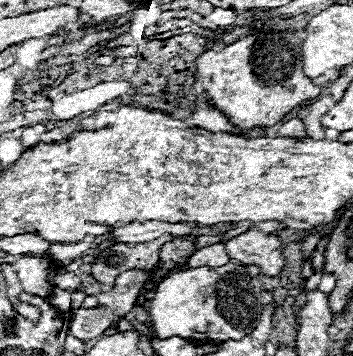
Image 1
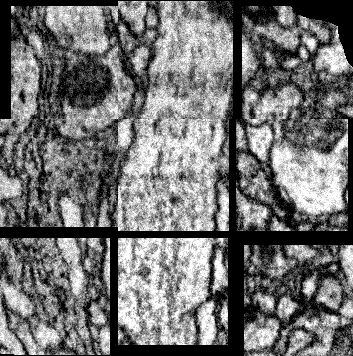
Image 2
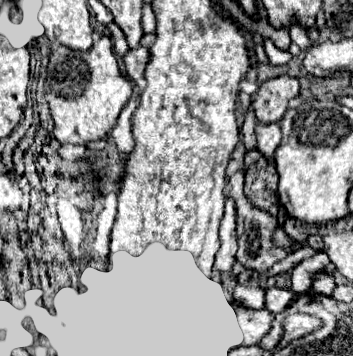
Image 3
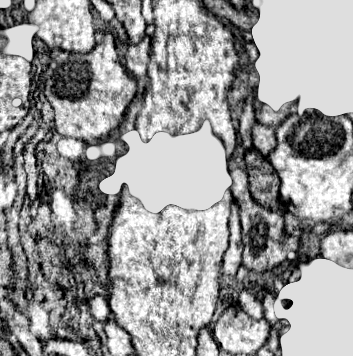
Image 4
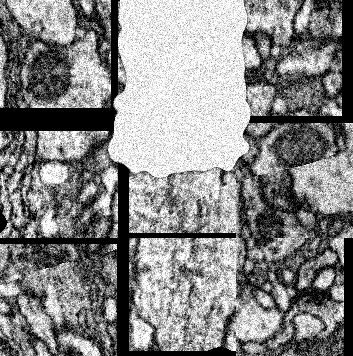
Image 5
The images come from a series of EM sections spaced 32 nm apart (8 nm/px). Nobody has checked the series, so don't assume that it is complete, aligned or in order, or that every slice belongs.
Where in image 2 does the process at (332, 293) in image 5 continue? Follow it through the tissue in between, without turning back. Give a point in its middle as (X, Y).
(351, 306)

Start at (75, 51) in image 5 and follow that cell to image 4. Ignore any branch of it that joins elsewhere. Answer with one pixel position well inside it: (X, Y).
(88, 92)

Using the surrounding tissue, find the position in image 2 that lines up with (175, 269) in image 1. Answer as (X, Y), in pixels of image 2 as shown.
(271, 183)

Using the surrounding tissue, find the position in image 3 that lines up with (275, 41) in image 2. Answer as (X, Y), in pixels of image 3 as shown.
(269, 37)

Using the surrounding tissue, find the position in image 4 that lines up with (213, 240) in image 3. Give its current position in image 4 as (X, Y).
(221, 235)

